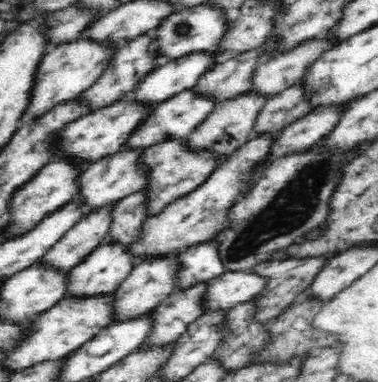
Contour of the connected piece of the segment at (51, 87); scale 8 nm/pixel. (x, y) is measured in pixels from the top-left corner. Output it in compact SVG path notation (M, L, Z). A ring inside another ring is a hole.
M80 38L76 42L60 44L46 50L33 72L33 85L30 87L21 118L34 121L46 114L48 110L52 110L53 106L75 99L83 90L92 86L92 83L100 76L106 66L107 58L115 48L116 46L96 44Z

